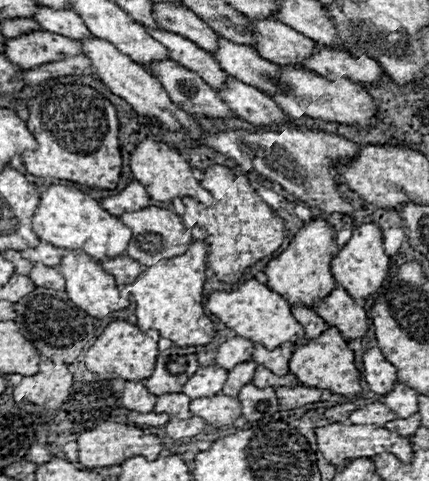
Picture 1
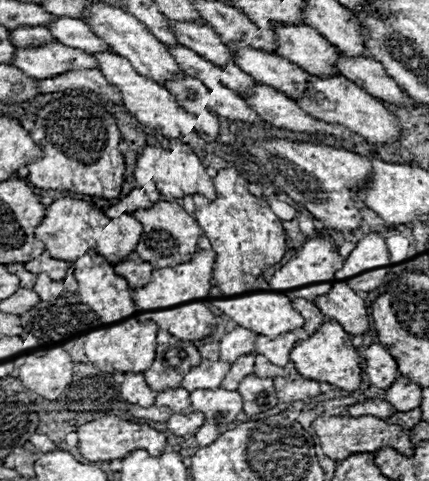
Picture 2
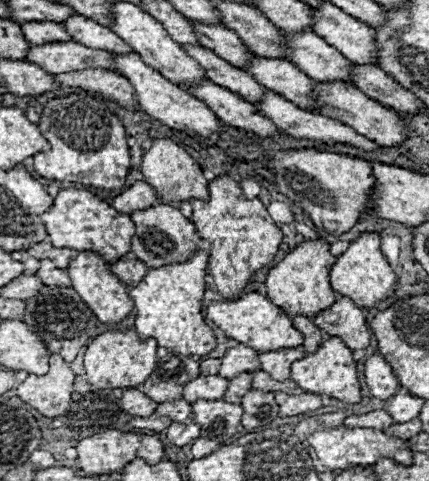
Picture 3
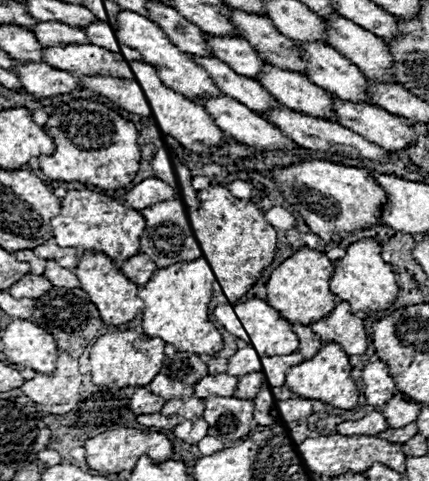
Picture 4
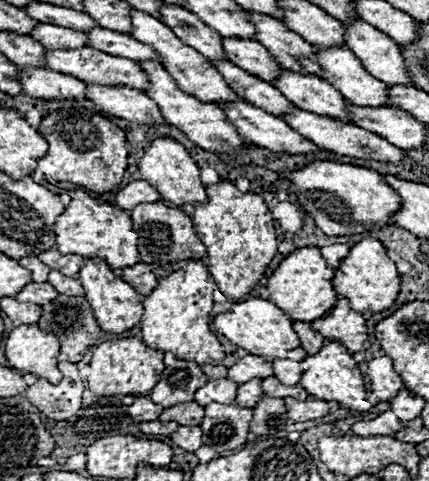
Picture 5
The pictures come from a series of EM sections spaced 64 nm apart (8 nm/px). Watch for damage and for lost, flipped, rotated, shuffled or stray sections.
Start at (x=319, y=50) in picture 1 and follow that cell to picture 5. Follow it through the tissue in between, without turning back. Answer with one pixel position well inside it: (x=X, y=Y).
(x=423, y=107)

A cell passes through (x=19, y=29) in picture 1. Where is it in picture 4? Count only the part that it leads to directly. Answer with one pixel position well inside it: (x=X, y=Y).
(x=50, y=33)

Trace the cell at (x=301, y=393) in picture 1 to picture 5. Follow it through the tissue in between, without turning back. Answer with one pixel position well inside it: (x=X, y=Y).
(x=297, y=411)

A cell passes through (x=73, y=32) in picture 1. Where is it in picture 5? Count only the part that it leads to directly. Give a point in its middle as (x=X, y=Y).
(x=122, y=45)

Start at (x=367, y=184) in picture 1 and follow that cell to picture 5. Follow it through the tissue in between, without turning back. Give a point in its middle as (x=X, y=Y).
(x=428, y=212)

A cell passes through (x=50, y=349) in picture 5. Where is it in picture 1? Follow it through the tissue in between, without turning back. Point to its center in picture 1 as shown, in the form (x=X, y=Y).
(x=5, y=350)

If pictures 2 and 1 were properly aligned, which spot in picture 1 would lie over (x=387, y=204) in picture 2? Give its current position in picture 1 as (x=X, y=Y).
(x=384, y=196)

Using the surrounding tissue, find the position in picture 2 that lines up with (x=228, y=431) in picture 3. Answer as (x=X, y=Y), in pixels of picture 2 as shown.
(x=231, y=420)

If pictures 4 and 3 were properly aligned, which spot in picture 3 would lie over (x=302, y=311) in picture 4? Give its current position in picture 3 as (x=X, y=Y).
(x=305, y=309)

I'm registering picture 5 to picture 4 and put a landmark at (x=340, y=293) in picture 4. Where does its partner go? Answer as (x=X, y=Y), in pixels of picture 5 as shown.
(x=340, y=288)

